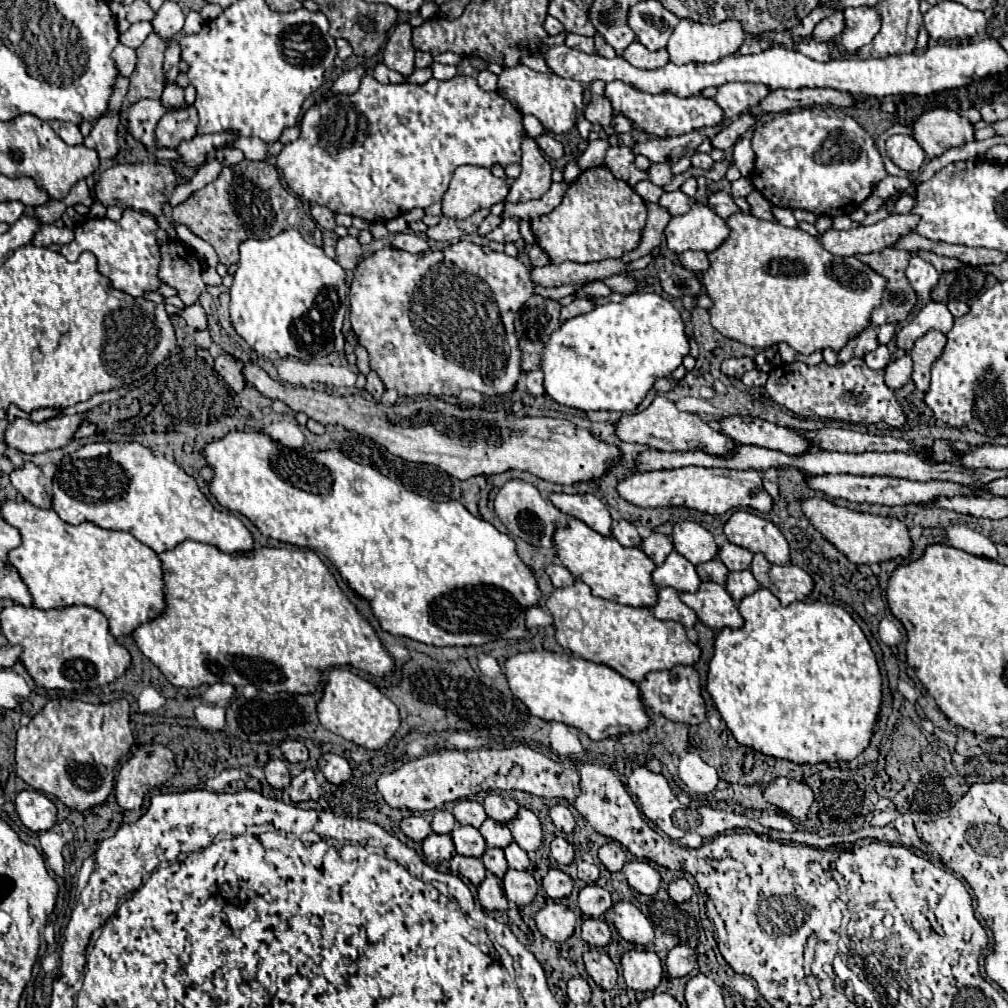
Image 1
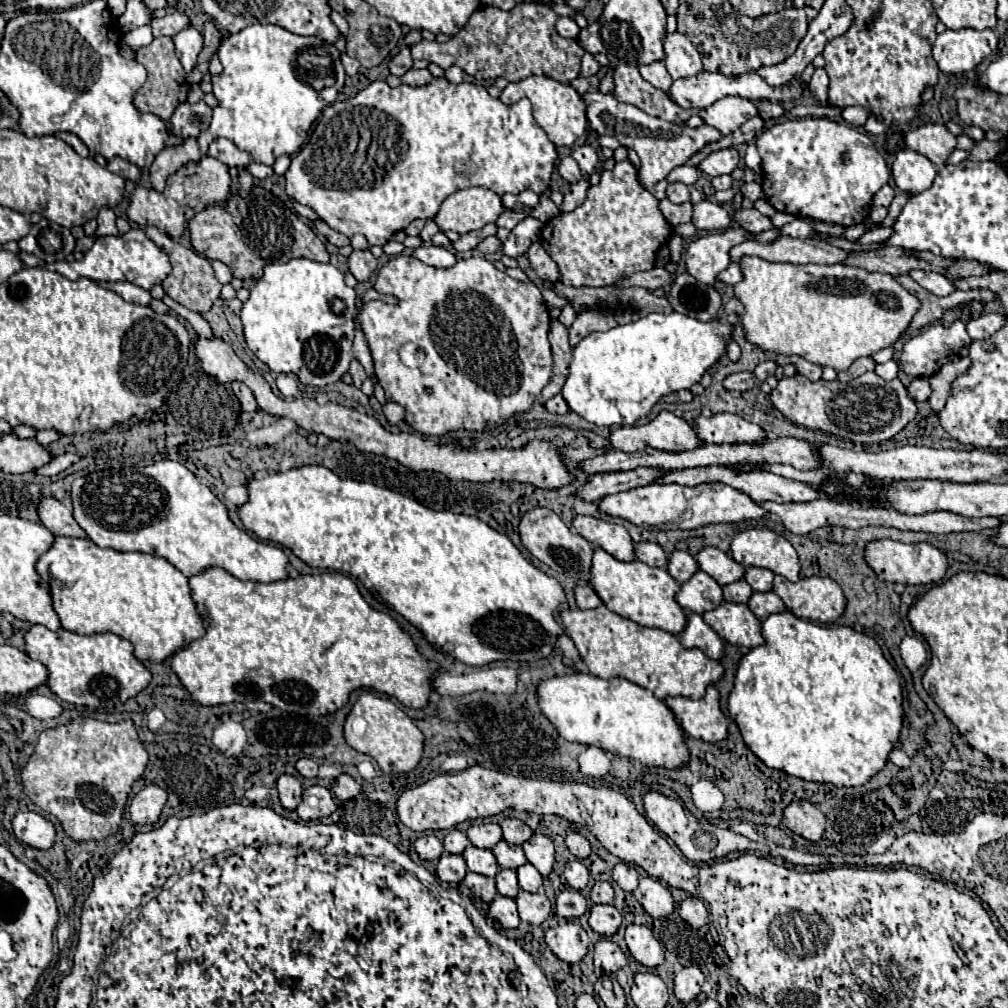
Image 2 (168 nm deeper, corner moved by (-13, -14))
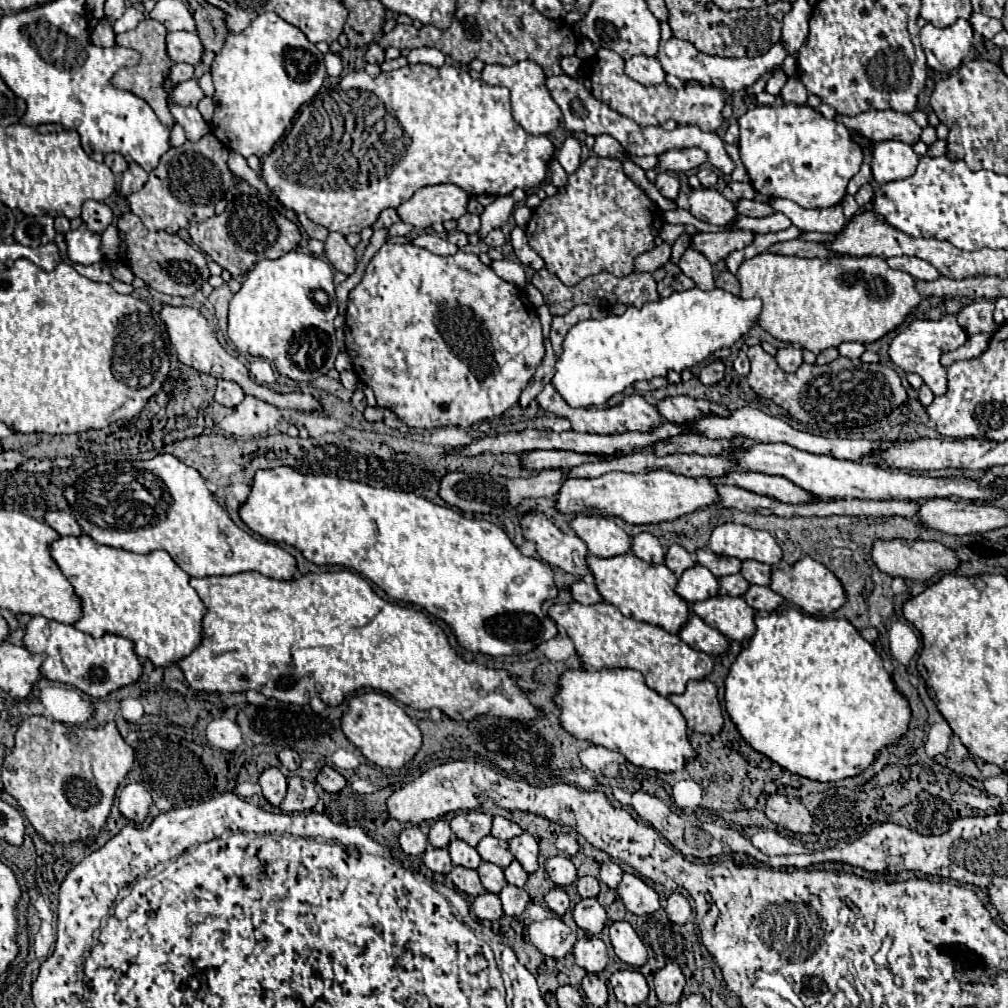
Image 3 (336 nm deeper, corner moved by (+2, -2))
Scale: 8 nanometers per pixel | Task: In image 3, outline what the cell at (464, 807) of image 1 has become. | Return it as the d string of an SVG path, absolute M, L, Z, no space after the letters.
M459 812L451 820L451 830L469 846L477 846L477 842L491 832L491 820L493 818L483 812Z

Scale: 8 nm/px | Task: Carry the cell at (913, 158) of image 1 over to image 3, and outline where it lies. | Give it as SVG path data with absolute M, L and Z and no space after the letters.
M885 140L879 142L873 150L871 172L879 184L885 184L885 182L913 176L917 162L919 156L913 152L909 144L899 140Z

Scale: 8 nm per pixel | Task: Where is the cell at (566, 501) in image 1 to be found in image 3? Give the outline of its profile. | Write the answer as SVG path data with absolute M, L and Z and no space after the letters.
M579 514L569 522L569 526L595 556L611 558L617 554L625 554L631 548L631 538L615 524L613 518Z

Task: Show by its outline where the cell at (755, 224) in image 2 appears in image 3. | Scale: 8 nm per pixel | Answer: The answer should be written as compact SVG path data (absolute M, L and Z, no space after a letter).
M737 200L735 210L741 216L751 216L751 218L763 218L775 212L767 202L757 202L757 200Z

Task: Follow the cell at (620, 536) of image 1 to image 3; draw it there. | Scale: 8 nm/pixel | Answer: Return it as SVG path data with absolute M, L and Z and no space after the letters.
M641 532L641 534L637 534L633 538L631 552L637 558L641 558L645 562L653 562L653 564L661 564L663 562L663 556L665 556L659 540L653 534L649 534L649 532Z

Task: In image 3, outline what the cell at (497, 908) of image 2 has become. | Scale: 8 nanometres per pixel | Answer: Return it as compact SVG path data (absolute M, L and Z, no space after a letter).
M483 892L479 896L475 896L473 900L473 912L479 920L497 920L503 916L503 908L501 908L501 900L497 894L491 892Z

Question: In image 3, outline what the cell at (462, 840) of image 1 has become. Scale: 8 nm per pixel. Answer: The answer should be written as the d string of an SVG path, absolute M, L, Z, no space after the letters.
M453 838L453 840L449 842L449 854L451 854L451 860L453 860L455 866L479 868L479 864L483 862L481 856L479 856L479 852L477 852L473 846L461 842L459 838Z

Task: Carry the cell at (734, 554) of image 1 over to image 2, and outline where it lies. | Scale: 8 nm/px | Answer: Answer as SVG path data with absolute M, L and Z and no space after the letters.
M748 568L744 580L752 586L754 592L770 592L772 590L772 580L774 580L774 572L766 570L766 568Z

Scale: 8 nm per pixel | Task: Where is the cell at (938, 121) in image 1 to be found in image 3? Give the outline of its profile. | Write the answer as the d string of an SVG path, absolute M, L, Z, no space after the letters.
M867 110L853 118L837 116L835 120L875 142L899 140L905 144L915 144L921 140L921 126L909 114L901 114L895 110Z

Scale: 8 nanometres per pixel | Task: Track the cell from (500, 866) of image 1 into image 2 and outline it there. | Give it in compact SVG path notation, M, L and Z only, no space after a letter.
M500 870L496 874L496 888L498 888L498 894L502 896L508 896L508 898L516 898L516 894L520 892L520 886L518 886L518 878L516 878L516 872L514 870Z

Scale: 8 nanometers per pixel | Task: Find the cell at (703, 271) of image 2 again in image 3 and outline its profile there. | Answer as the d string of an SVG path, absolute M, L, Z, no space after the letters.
M687 246L687 250L679 258L679 268L683 270L685 276L695 280L697 288L701 288L701 290L713 290L715 288L713 266L709 264L709 260L701 252L693 250L693 246Z

